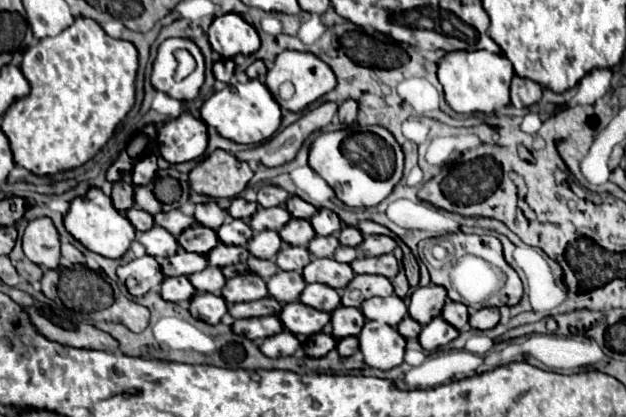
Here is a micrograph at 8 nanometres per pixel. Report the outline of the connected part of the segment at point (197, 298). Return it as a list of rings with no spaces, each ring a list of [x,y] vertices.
[[[195,293],[191,297],[189,313],[209,325],[217,325],[221,317],[227,313],[227,303],[219,295],[213,293]]]

